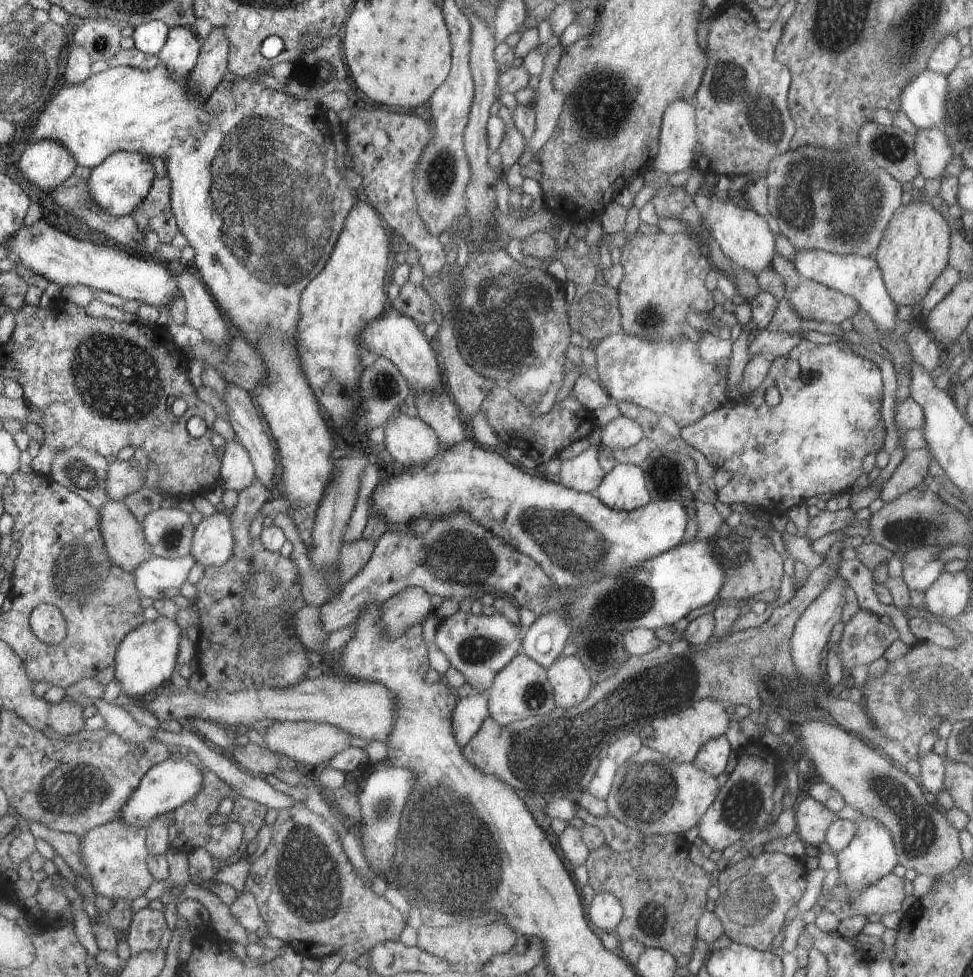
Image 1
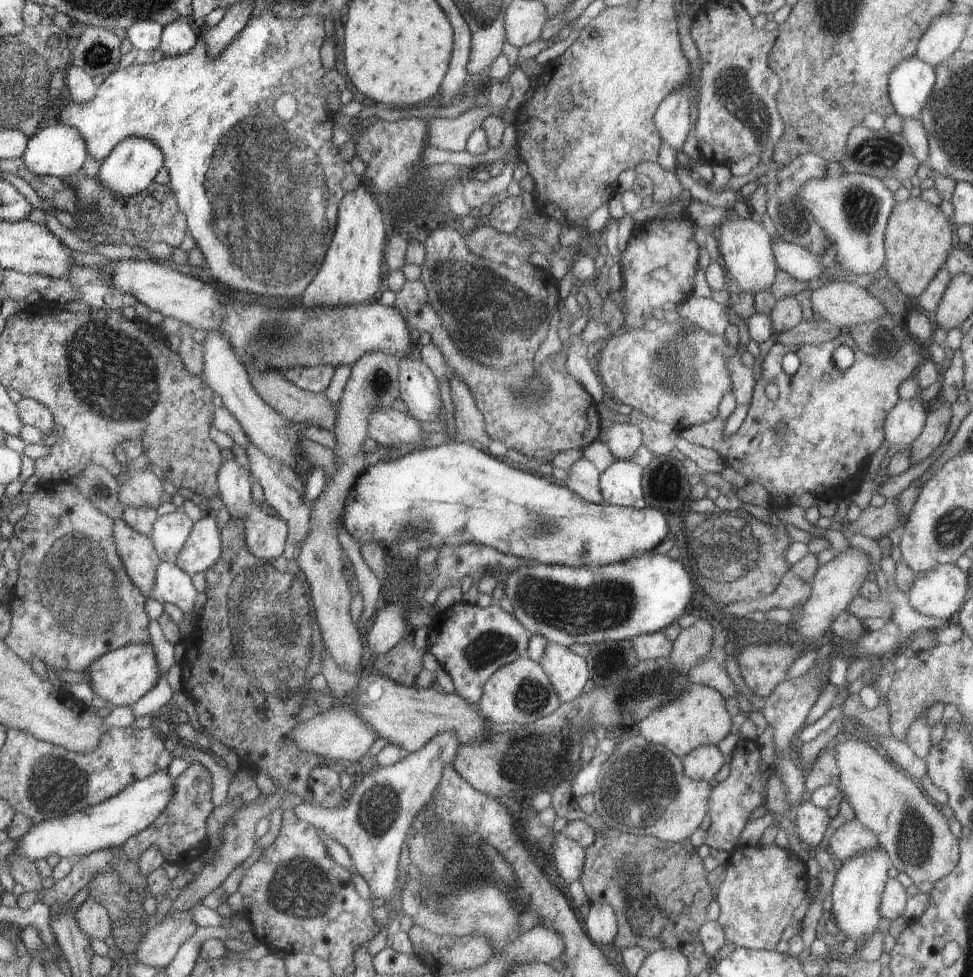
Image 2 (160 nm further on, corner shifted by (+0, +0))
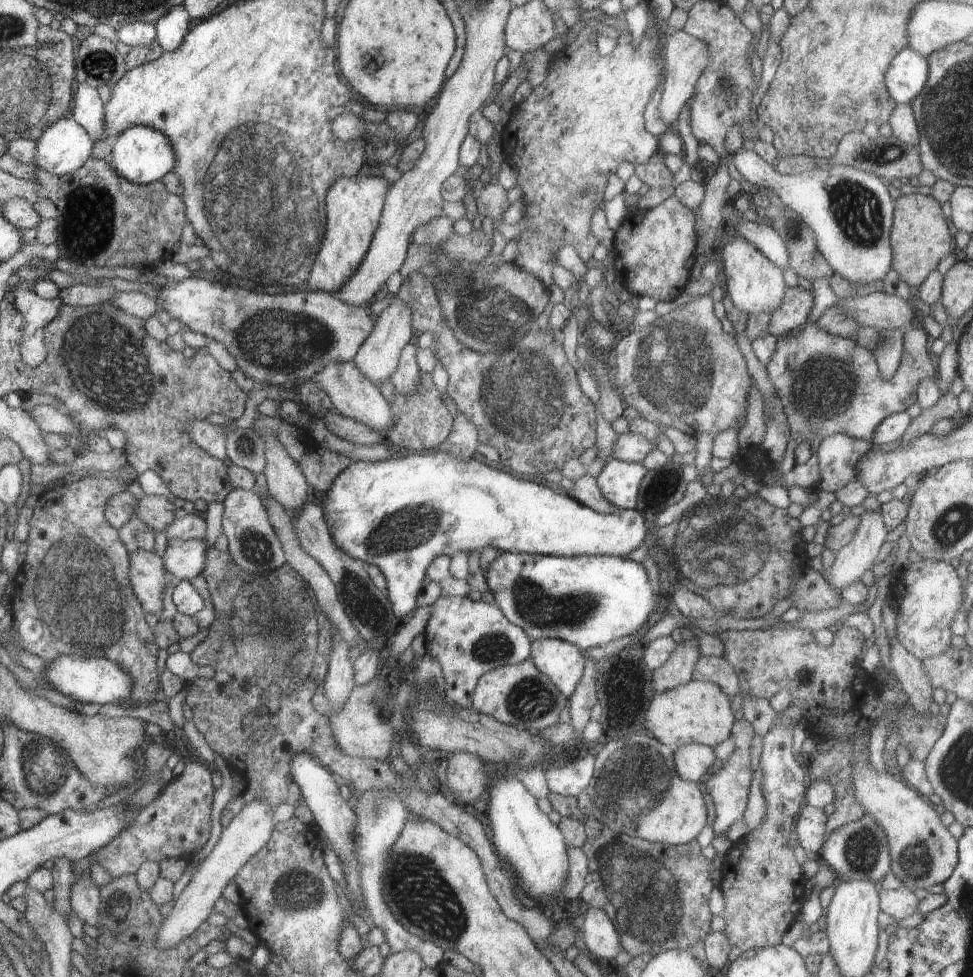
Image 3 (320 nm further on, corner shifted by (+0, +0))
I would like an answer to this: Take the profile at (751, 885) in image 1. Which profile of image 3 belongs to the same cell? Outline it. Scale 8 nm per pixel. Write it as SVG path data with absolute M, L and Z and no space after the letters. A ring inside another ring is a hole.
M777 712L772 730L763 738L764 747L760 764L762 764L762 792L768 804L764 822L754 828L748 836L741 838L733 844L733 847L724 855L724 862L718 872L717 885L724 895L724 918L726 921L725 934L731 947L738 947L743 952L754 949L774 947L782 943L784 934L791 928L797 917L802 914L806 901L805 890L809 887L808 879L804 875L803 868L795 856L795 850L791 847L788 838L787 826L797 820L799 811L806 800L806 772L794 758L792 753L793 732L789 724L789 718L783 712Z

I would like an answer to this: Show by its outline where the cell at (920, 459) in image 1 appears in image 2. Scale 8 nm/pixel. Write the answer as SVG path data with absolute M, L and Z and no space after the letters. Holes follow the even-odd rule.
M943 401L927 416L922 435L909 445L911 466L927 459L937 448L942 448L941 443L946 436L951 418L954 417L951 406Z

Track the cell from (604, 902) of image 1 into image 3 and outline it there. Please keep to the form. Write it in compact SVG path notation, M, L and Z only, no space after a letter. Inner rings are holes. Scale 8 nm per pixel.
M588 908L582 924L582 938L594 961L612 960L620 954L623 948L615 926L604 911Z

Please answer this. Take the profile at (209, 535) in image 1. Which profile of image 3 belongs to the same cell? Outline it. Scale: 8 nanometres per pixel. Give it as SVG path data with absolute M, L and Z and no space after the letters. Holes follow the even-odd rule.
M206 538L190 540L168 539L166 550L162 554L165 568L173 577L180 580L192 580L202 574L211 553Z

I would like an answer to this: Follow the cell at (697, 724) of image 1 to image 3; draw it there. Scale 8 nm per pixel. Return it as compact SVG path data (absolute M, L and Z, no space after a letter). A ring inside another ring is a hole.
M691 681L658 693L646 710L648 734L673 750L688 744L702 744L714 749L731 737L734 724L730 698L708 681Z

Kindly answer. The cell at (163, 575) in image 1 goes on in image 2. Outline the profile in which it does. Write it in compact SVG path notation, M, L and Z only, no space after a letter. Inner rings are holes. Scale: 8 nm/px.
M162 561L157 568L157 580L150 598L158 602L178 606L182 612L193 612L198 592L192 584L190 574L186 574L177 563Z

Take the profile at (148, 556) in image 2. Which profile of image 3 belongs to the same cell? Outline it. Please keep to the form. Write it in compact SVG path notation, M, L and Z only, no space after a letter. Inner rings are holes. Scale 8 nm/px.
M138 548L129 552L129 561L129 581L136 596L146 612L160 617L167 588L163 559L154 551Z

